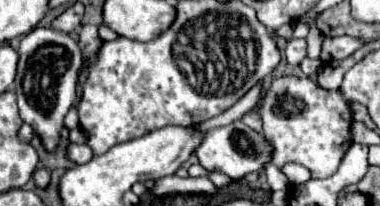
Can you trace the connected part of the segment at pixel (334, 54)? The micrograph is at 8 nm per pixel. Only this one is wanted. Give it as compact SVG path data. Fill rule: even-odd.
M341 35L341 37L325 37L323 41L323 53L321 61L331 61L331 59L345 59L351 53L355 53L361 47L363 39L351 37L351 35Z

